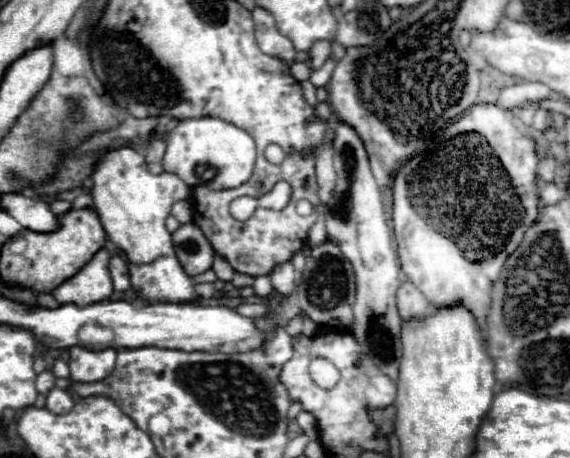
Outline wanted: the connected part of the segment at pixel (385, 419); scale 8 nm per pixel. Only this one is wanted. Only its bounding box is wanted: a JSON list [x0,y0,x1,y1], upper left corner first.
[370,407,394,435]

